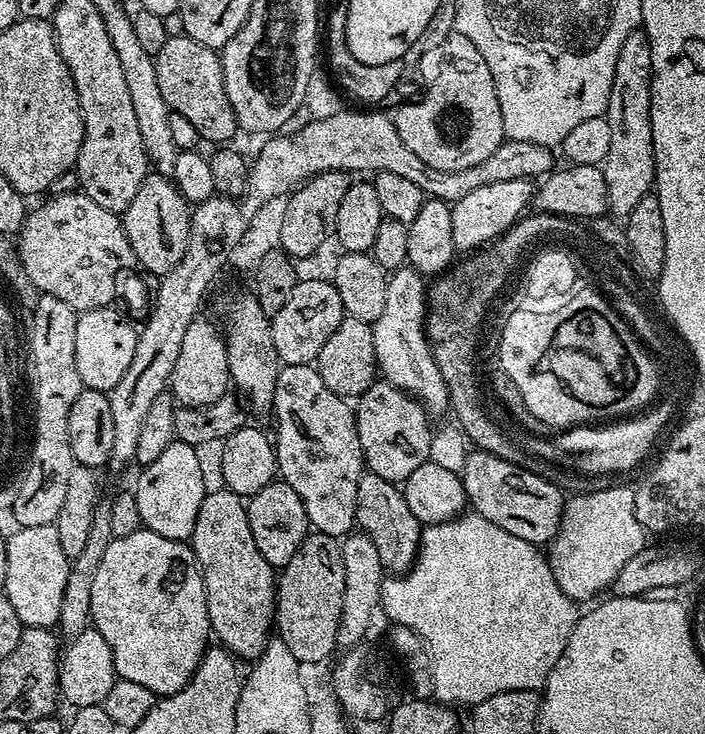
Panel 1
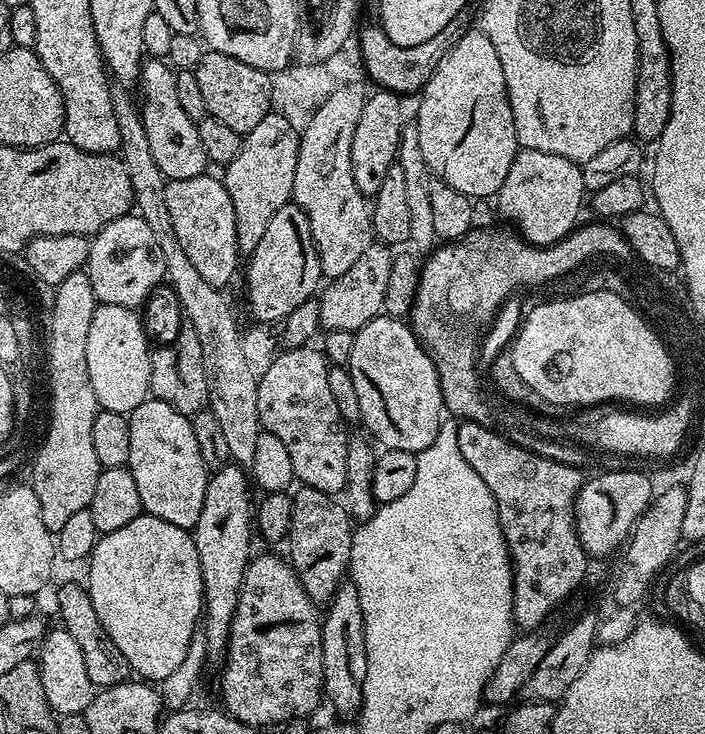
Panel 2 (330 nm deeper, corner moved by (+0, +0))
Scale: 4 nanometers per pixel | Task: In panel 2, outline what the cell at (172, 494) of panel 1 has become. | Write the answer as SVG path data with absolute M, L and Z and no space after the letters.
M155 398L143 400L128 416L130 426L130 458L126 467L134 474L134 482L138 485L138 498L142 498L142 509L147 515L162 518L162 522L170 522L170 526L178 526L189 530L195 529L198 514L202 514L202 502L206 498L206 486L210 470L202 462L202 454L198 454L198 438L194 438L192 421L174 406Z

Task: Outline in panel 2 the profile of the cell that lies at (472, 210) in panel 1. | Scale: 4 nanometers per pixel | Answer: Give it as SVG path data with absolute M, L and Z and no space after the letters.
M529 148L517 151L510 174L506 174L506 182L500 187L499 200L500 212L509 220L507 223L528 243L537 246L556 244L577 227L581 219L580 207L586 204L584 169L577 161L558 154Z

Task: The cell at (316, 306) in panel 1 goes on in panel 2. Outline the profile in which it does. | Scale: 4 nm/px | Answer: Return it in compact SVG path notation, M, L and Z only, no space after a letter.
M372 243L366 254L362 254L362 258L358 258L358 262L354 262L354 266L346 270L346 274L331 281L327 285L329 288L325 287L319 293L321 329L328 332L346 330L355 334L362 326L366 326L373 318L384 312L386 285L390 279L390 262L393 255L393 249L389 245Z

